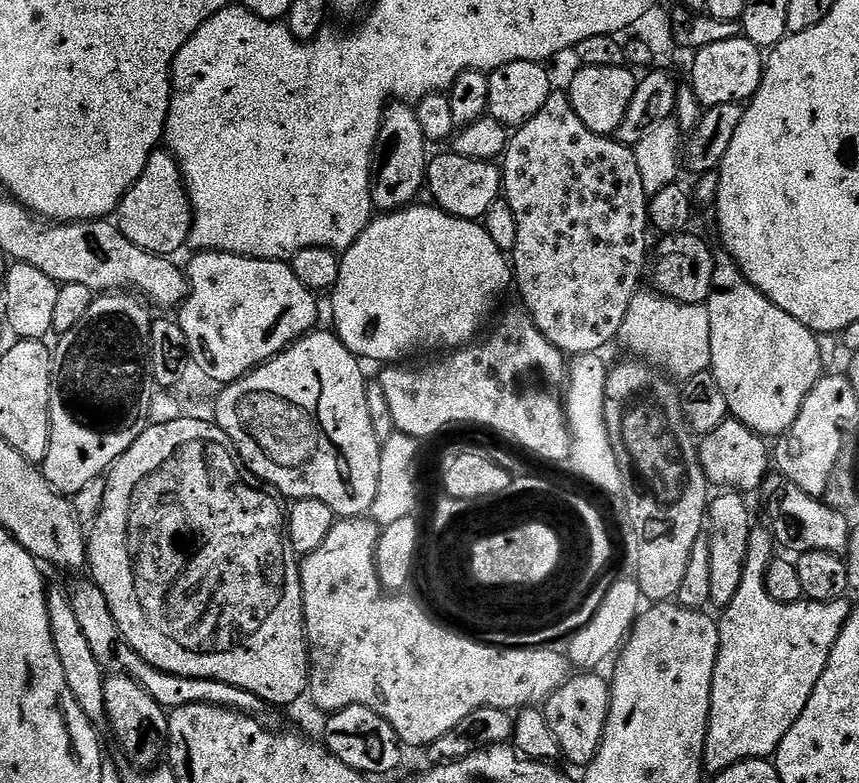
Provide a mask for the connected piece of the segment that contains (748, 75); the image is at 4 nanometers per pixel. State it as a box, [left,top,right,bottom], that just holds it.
[692,35,766,106]

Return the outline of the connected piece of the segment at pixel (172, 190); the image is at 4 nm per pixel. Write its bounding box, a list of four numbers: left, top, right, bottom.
[118,150,190,257]

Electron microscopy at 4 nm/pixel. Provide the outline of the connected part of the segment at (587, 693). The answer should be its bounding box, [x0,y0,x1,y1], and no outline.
[542,674,610,764]

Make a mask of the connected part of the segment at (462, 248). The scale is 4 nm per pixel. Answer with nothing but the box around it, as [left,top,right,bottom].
[330,204,514,366]

